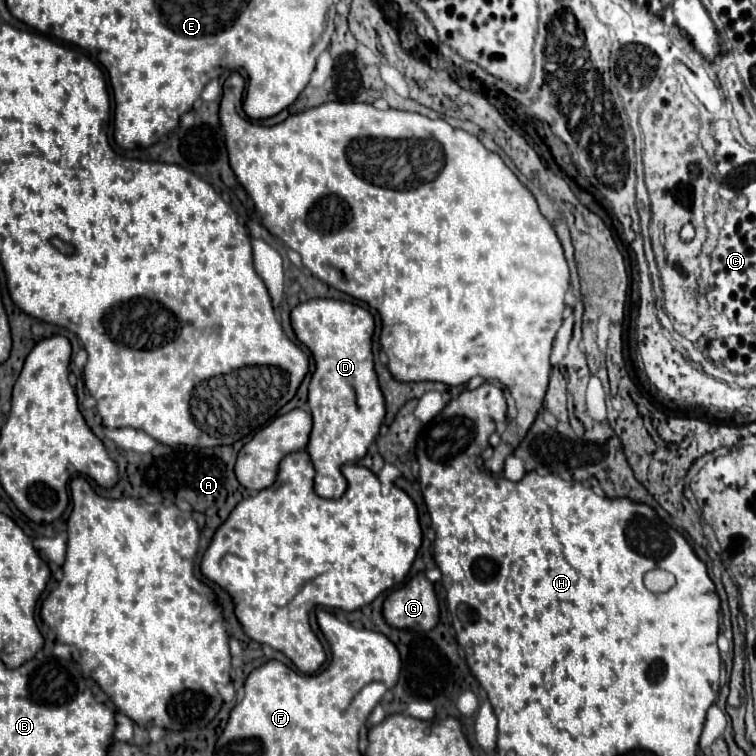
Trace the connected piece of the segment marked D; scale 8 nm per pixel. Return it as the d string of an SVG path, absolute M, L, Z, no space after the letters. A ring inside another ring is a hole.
M311 299L291 313L297 339L307 345L315 359L315 373L309 385L309 407L313 431L307 451L315 465L315 493L325 499L339 499L347 491L341 465L367 455L385 419L385 397L373 363L375 317L353 303L335 299Z

